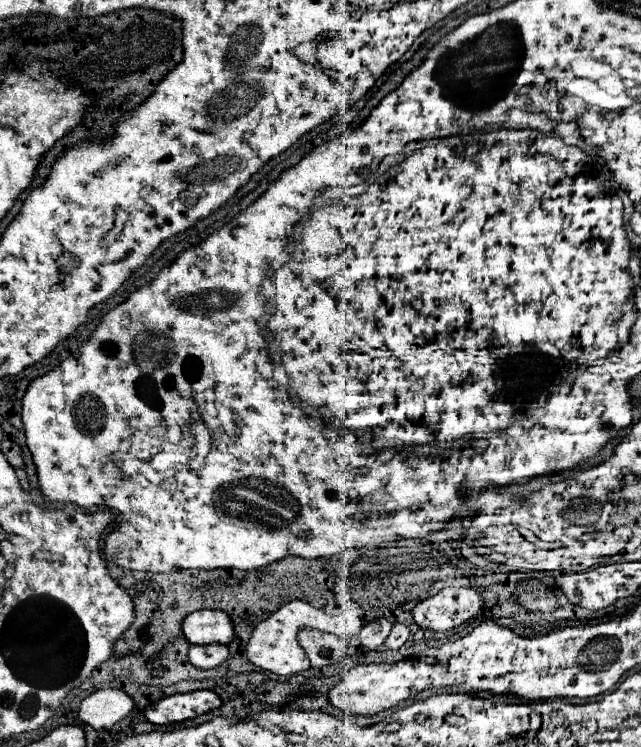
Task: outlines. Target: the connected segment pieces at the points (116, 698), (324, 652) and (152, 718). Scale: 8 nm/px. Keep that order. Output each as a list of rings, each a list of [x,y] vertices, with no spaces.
[[[98,690],[80,702],[78,716],[94,730],[108,730],[126,718],[134,708],[134,700],[122,690]]]
[[[302,628],[298,630],[298,644],[306,652],[310,664],[314,668],[324,668],[338,662],[344,656],[346,644],[332,634],[324,634],[320,630]]]
[[[196,690],[188,694],[174,694],[164,696],[162,700],[154,702],[144,710],[144,716],[152,724],[174,724],[182,720],[196,718],[204,712],[218,708],[222,702],[210,690]]]

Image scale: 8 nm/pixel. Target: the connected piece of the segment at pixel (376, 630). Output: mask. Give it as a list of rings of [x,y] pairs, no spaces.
[[[378,618],[378,620],[374,620],[362,628],[360,644],[366,646],[368,650],[378,650],[384,646],[390,630],[392,630],[392,622],[386,618]]]

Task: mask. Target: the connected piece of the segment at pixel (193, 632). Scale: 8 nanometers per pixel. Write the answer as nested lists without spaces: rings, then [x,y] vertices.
[[[196,610],[182,620],[190,644],[228,644],[234,638],[232,622],[220,610]]]

